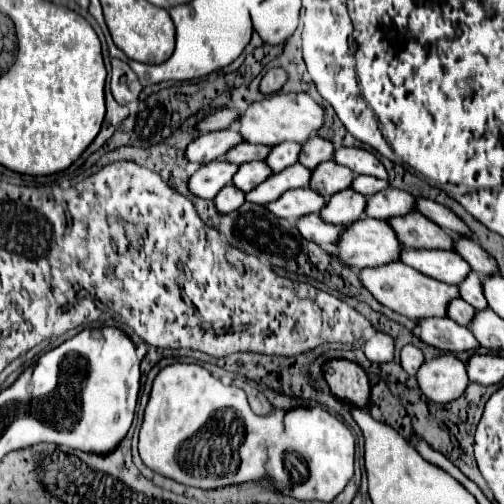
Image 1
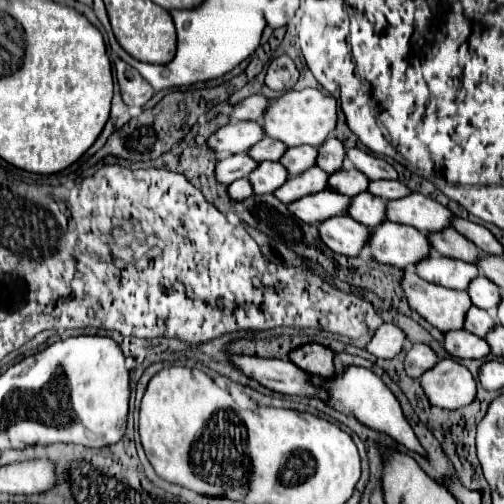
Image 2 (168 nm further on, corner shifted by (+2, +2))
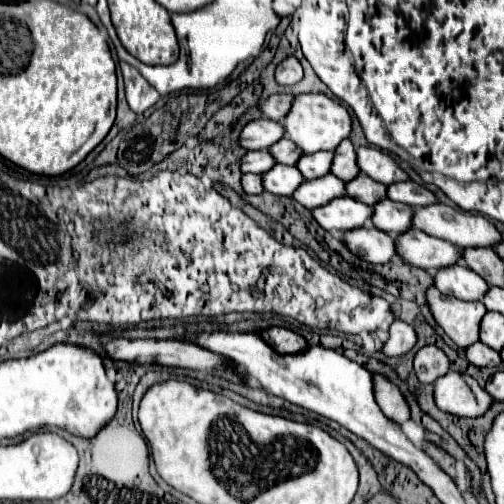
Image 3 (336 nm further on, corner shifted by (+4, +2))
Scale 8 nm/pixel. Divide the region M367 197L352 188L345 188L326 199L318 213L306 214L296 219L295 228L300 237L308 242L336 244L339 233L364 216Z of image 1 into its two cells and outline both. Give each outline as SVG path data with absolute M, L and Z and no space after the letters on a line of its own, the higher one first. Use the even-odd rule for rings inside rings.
M345 188L326 199L326 204L318 212L318 217L334 226L348 226L364 216L366 200L367 197L363 194L355 192L352 188Z
M318 213L303 215L295 221L295 228L300 237L317 245L336 244L339 233L344 230L343 225L334 226L334 224L323 222L323 219L318 217Z

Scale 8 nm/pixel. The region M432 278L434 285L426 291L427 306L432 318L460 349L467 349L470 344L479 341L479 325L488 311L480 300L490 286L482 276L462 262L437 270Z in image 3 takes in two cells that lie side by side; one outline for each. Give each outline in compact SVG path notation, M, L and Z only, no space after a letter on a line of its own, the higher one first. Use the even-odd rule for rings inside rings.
M462 262L437 270L432 278L434 286L444 295L464 301L480 301L490 287L482 276Z
M434 285L427 288L426 301L435 323L460 349L479 341L479 325L488 311L482 302L444 295Z

